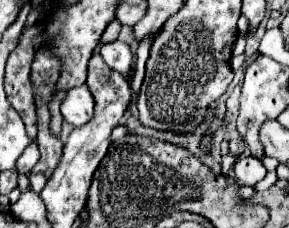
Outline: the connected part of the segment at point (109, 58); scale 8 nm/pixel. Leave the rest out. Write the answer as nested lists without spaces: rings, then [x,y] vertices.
[[[110,42],[110,44],[104,44],[102,50],[100,50],[104,62],[118,70],[122,76],[130,76],[132,72],[132,66],[134,66],[134,58],[132,58],[132,50],[130,50],[130,44],[126,42]]]

